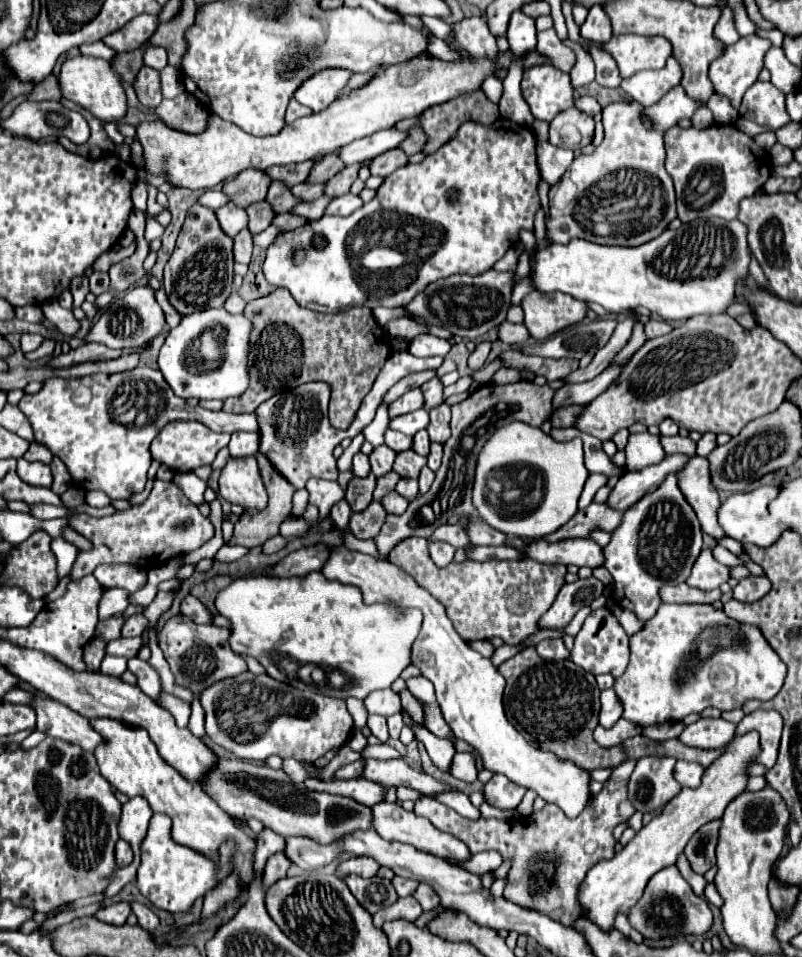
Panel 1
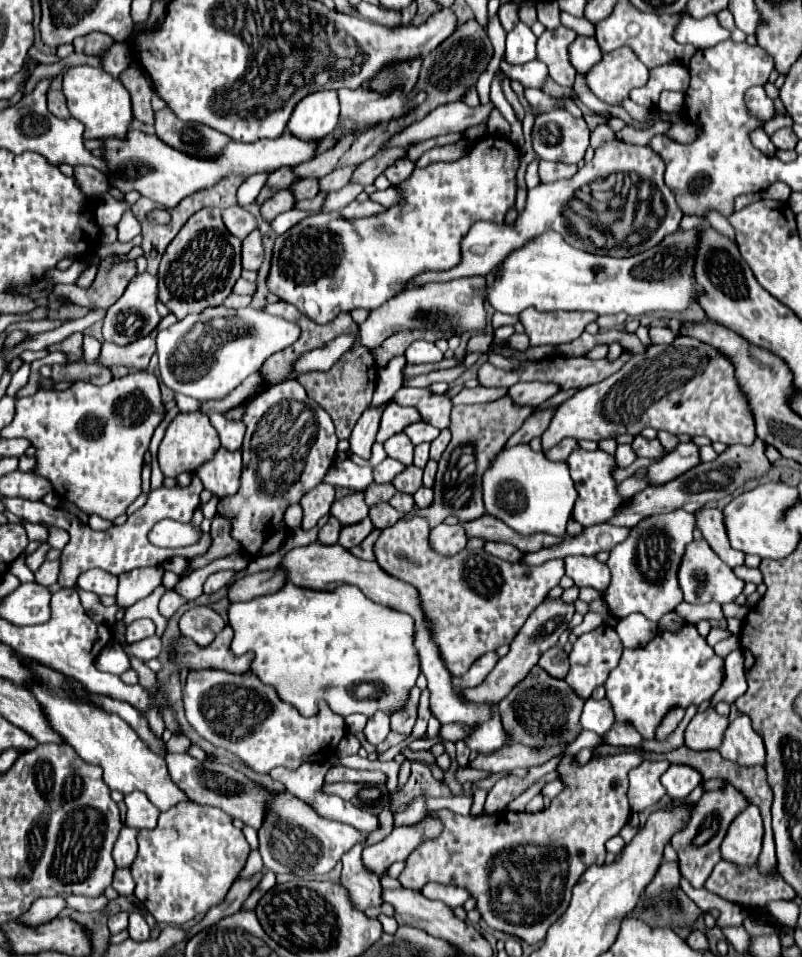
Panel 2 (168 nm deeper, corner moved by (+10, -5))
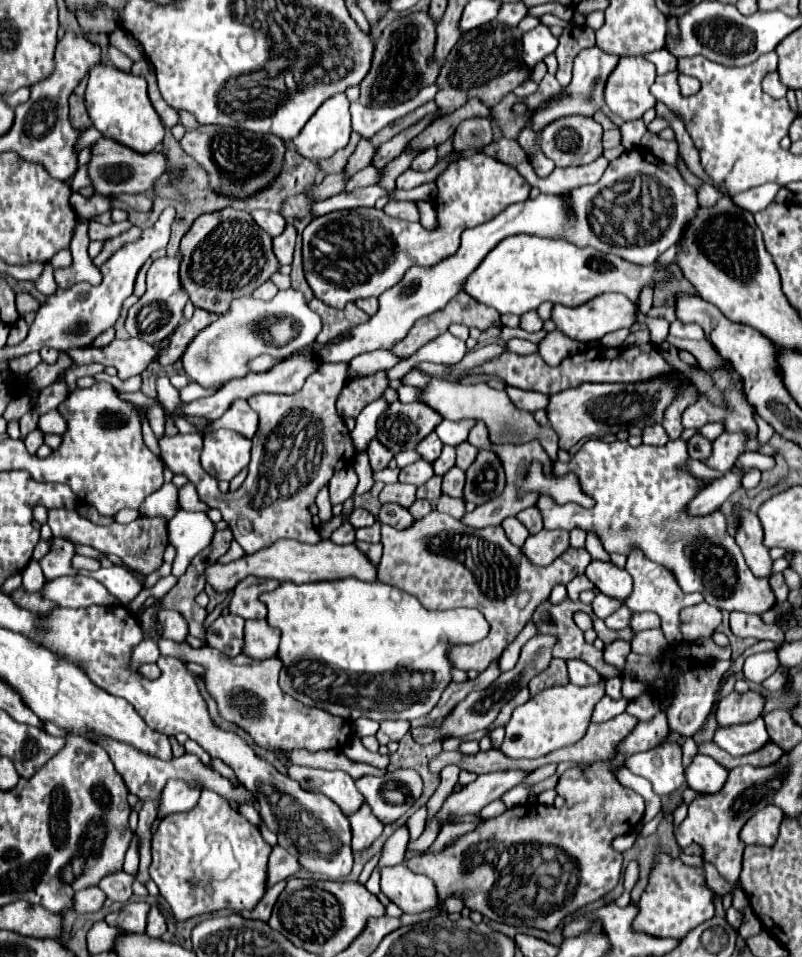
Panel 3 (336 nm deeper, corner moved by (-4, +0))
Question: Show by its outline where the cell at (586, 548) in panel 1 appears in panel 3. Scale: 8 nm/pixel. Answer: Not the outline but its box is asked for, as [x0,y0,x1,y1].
[586,561,632,601]

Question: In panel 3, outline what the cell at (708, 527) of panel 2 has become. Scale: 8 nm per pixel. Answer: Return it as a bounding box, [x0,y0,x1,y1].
[736,507,772,579]

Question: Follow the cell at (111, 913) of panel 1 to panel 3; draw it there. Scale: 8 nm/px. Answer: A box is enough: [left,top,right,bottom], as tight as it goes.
[104,901,150,933]

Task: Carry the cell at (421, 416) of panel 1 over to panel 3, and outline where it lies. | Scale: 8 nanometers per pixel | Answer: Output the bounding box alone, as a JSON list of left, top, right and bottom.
[436,421,476,447]

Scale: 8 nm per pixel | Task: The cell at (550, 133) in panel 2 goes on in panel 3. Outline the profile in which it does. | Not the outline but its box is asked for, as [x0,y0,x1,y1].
[540,117,602,167]

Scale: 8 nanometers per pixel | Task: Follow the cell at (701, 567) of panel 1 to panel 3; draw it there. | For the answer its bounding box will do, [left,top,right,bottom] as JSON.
[536,439,776,615]

